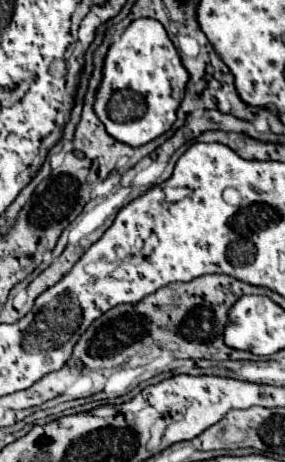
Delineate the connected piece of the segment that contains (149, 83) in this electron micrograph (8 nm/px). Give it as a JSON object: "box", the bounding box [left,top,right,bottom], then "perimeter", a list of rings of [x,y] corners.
{"box":[94,19,188,147],"perimeter":[[[136,19],[124,29],[120,41],[110,45],[104,57],[102,81],[94,95],[94,113],[110,137],[130,147],[140,147],[168,131],[176,121],[176,109],[184,97],[186,83],[188,71],[162,23],[156,19]]]}

